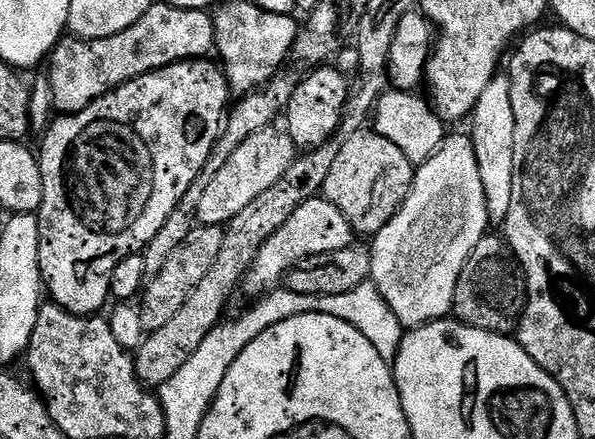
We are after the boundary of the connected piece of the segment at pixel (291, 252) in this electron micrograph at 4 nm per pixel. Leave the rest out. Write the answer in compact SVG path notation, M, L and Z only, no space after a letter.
M321 195L308 199L308 203L296 207L292 219L288 219L288 223L284 223L284 227L280 227L280 231L276 231L276 235L272 235L268 243L264 243L260 255L256 255L252 267L246 273L246 279L240 286L241 292L265 295L279 288L286 274L296 268L299 261L312 255L324 255L328 251L340 251L355 244L355 241L354 228L350 226L340 207L336 207Z

